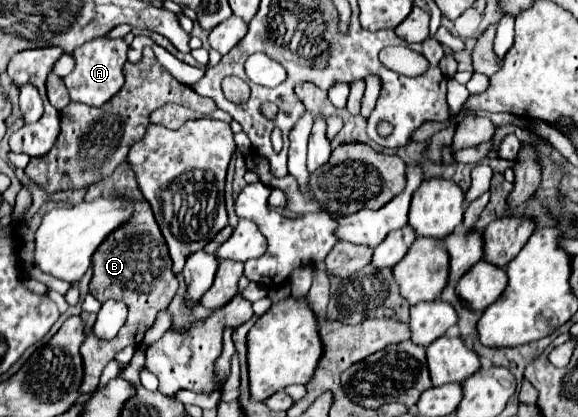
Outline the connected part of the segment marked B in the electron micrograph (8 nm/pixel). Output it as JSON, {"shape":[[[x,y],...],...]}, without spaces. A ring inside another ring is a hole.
{"shape":[[[122,163],[112,177],[90,185],[88,193],[86,193],[86,201],[94,201],[98,197],[106,197],[106,199],[126,199],[134,205],[134,213],[132,217],[116,227],[104,241],[102,245],[96,249],[94,257],[92,257],[92,281],[90,281],[90,293],[98,299],[98,301],[106,301],[106,299],[120,299],[128,305],[128,321],[124,323],[124,327],[118,331],[118,335],[114,339],[98,339],[94,333],[84,333],[86,339],[80,347],[82,353],[82,361],[84,361],[84,377],[82,377],[82,385],[80,385],[80,395],[88,395],[92,393],[98,383],[100,383],[100,375],[104,371],[104,367],[108,365],[108,361],[114,359],[114,353],[132,345],[138,347],[144,339],[144,333],[154,325],[156,317],[160,311],[166,311],[172,297],[178,291],[178,279],[172,273],[172,259],[168,255],[168,247],[166,241],[160,233],[160,227],[152,215],[152,209],[148,205],[148,201],[144,201],[144,195],[140,193],[140,189],[136,187],[136,179],[132,169],[128,169],[126,163]]]}

